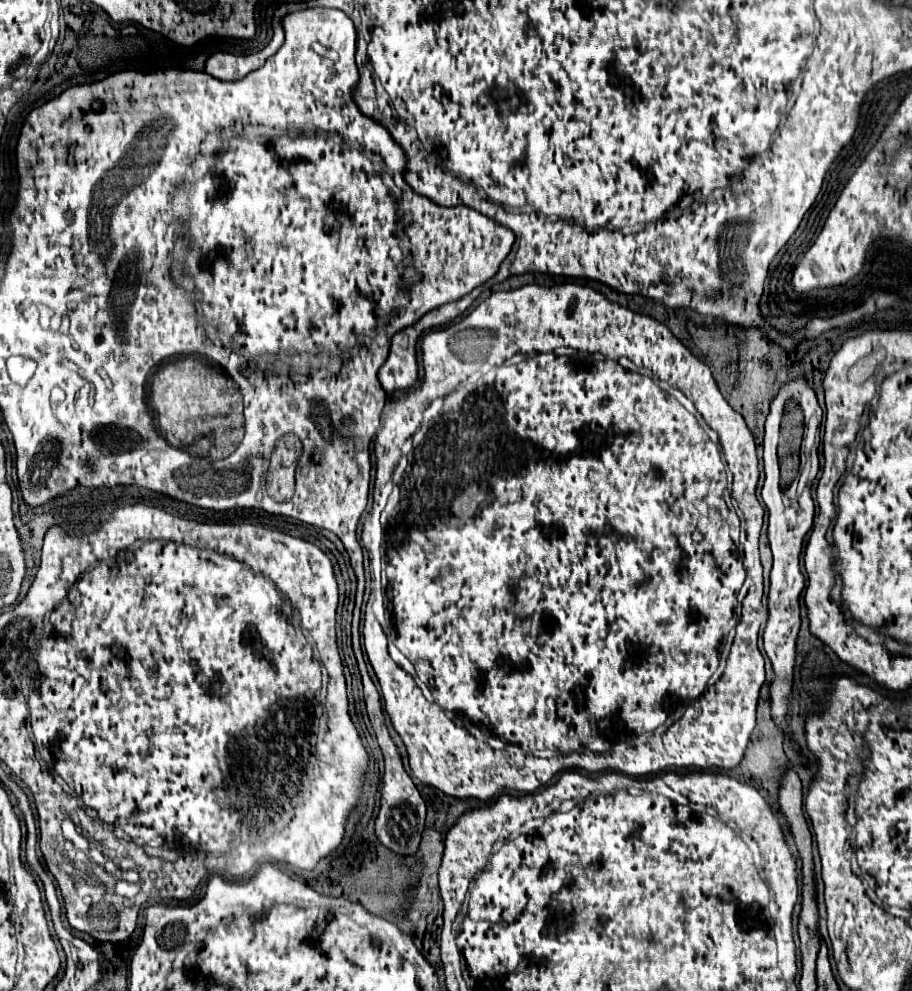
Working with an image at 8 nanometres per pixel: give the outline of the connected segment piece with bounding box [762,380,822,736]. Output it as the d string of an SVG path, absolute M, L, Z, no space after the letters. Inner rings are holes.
M796 380L796 382L786 384L784 388L780 388L780 392L776 394L776 398L770 404L770 414L766 418L766 436L764 436L764 474L766 474L766 480L764 480L764 486L762 486L762 500L764 500L766 510L770 514L768 540L770 540L770 548L772 548L772 554L774 554L774 566L772 566L772 572L770 572L770 594L768 594L770 616L768 616L768 624L766 624L766 630L764 630L764 650L766 650L766 654L768 654L770 662L772 662L772 668L774 668L774 680L772 680L772 688L770 688L770 694L772 694L772 716L774 716L776 724L782 728L782 732L786 736L790 736L786 714L788 714L788 696L790 696L792 668L794 668L794 656L796 656L796 636L798 636L798 628L800 628L800 602L798 600L800 600L800 594L804 590L804 576L800 572L800 550L802 550L804 536L810 530L812 518L814 518L812 498L796 500L798 478L794 482L790 482L790 484L782 484L780 482L780 466L778 466L778 452L776 452L776 448L778 448L778 440L780 440L780 424L782 424L784 408L786 408L786 404L790 400L794 400L802 408L802 412L804 412L804 434L810 432L810 436L816 436L816 440L818 440L820 422L822 422L822 408L818 406L816 394L814 394L814 390L804 380Z

